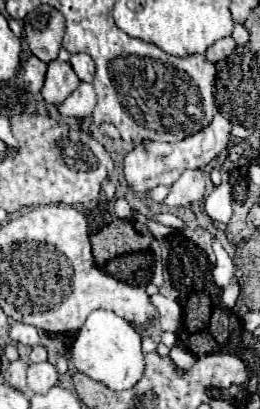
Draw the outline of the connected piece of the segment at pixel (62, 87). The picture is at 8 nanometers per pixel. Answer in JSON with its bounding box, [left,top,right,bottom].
[42,60,80,106]

